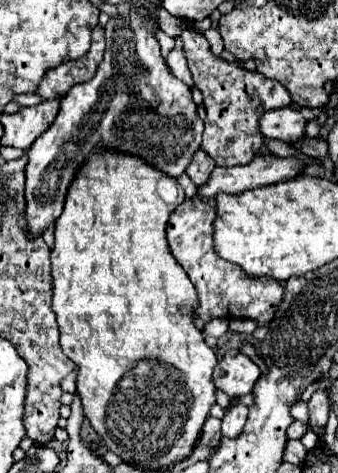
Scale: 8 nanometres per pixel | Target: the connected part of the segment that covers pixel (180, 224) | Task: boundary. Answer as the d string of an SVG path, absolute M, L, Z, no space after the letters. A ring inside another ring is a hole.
M189 198L185 200L177 210L173 210L169 222L167 222L167 242L173 258L181 264L181 268L187 272L189 280L193 282L197 290L197 308L193 312L195 326L199 330L205 328L205 324L213 318L249 318L255 320L259 326L265 326L271 322L275 308L279 306L283 298L283 286L273 280L255 280L241 272L237 264L221 260L215 250L213 250L213 216L215 208L199 198Z

